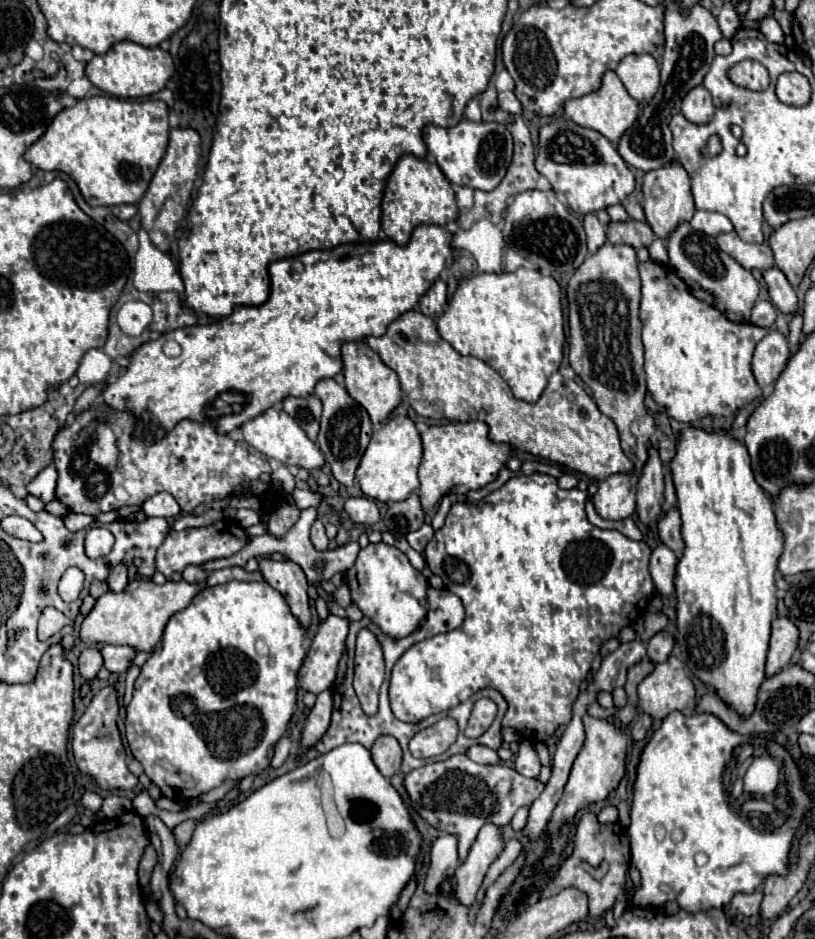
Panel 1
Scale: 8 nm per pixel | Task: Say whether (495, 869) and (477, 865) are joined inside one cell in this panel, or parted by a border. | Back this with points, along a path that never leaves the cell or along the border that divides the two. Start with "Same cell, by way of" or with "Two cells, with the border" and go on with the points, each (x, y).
Two cells, with the border (468, 908), (476, 899), (476, 894), (484, 881), (488, 868), (503, 852), (505, 843)

